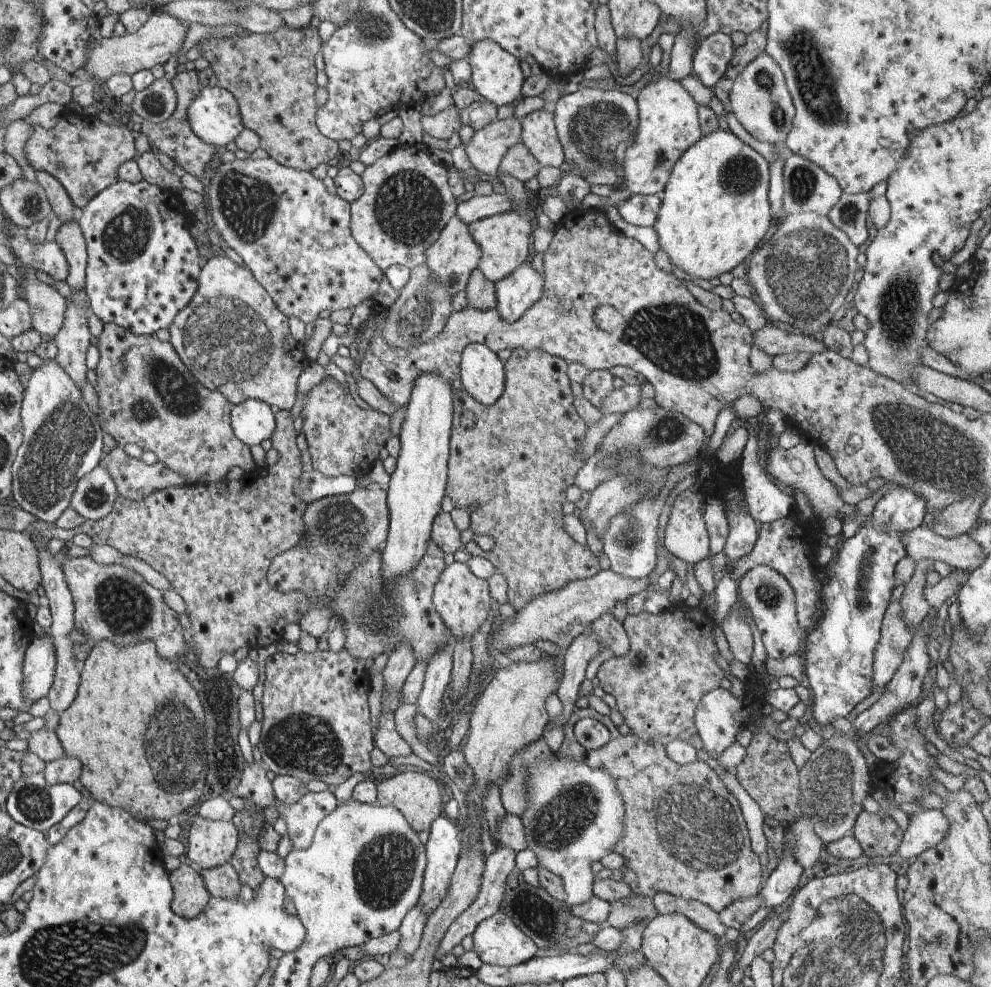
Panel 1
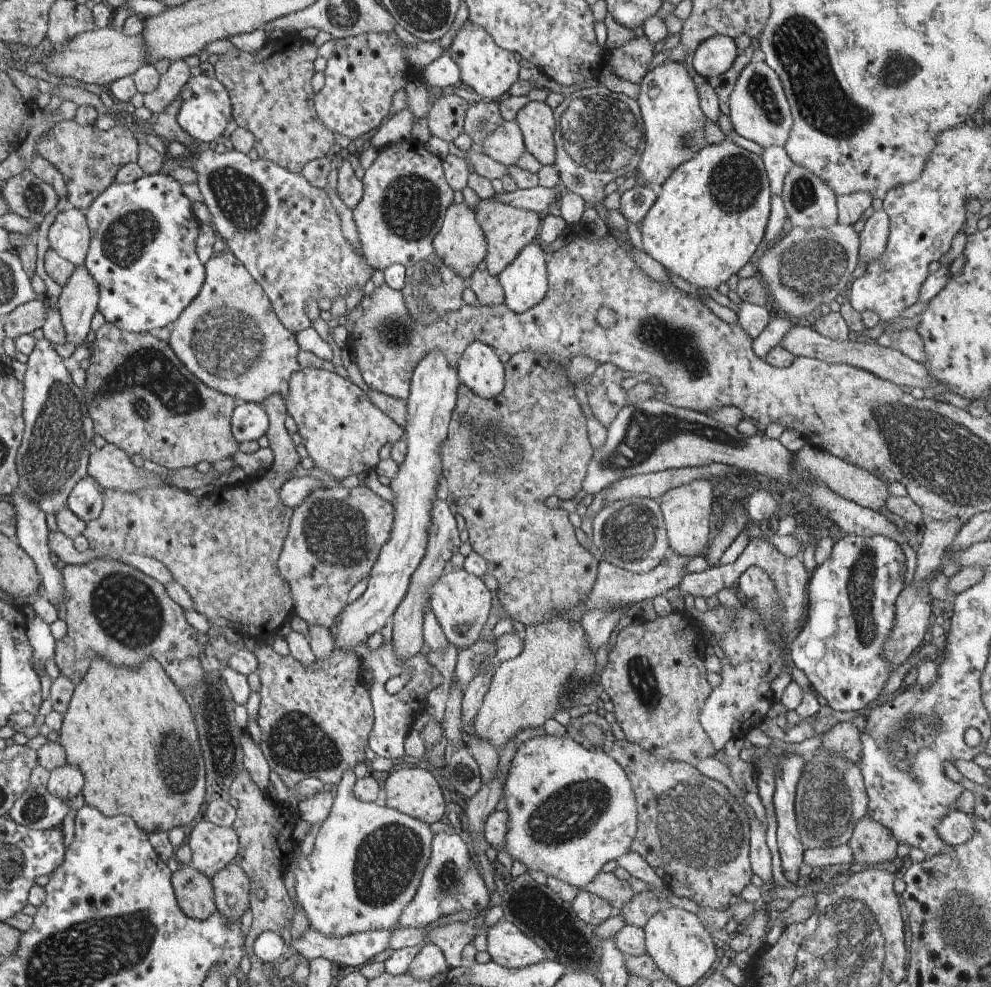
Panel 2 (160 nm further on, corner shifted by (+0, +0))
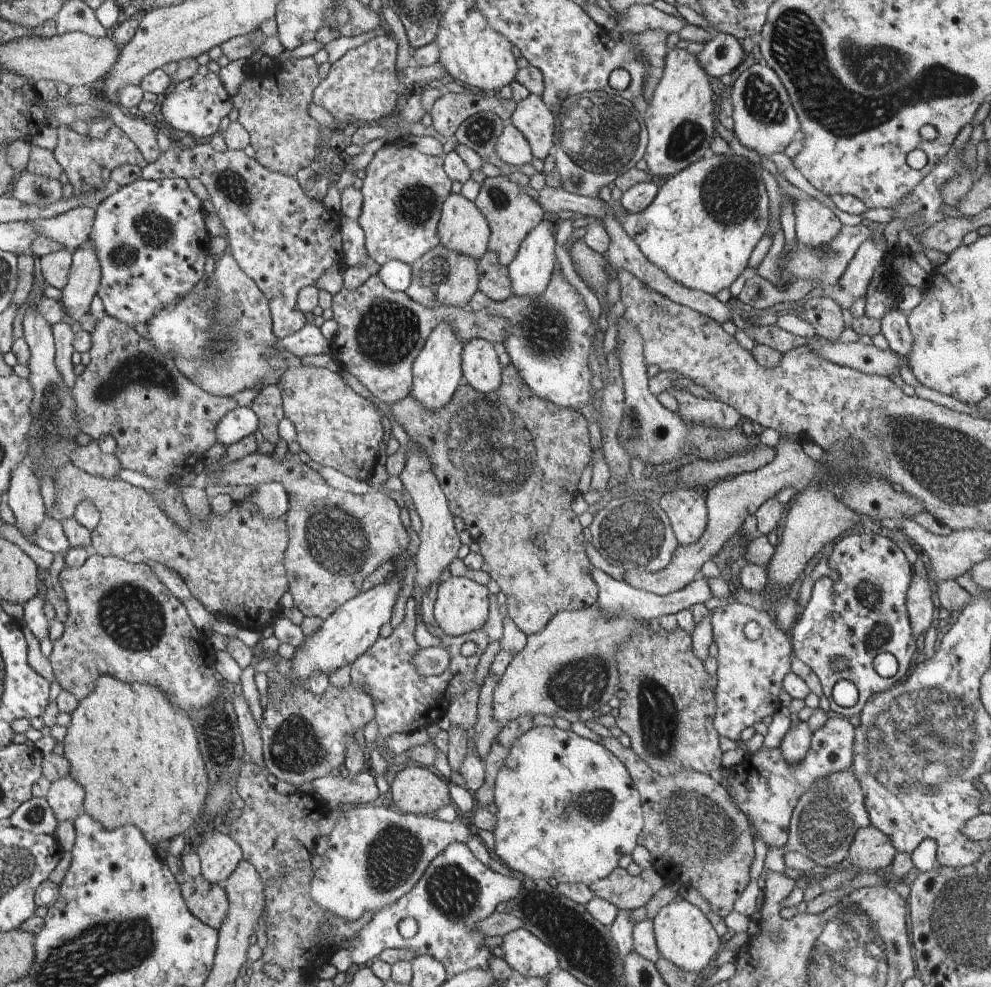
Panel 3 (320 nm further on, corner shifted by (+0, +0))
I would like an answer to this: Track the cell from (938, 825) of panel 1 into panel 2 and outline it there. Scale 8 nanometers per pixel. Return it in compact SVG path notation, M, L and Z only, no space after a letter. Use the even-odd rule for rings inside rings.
M953 810L947 813L939 824L936 831L943 842L955 846L967 842L974 833L974 820L969 813Z

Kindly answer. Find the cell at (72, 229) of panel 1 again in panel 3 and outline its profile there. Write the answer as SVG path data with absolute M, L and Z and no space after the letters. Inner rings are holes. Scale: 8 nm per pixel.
M75 207L50 219L37 219L30 223L39 234L71 251L89 239L93 217L94 209Z

